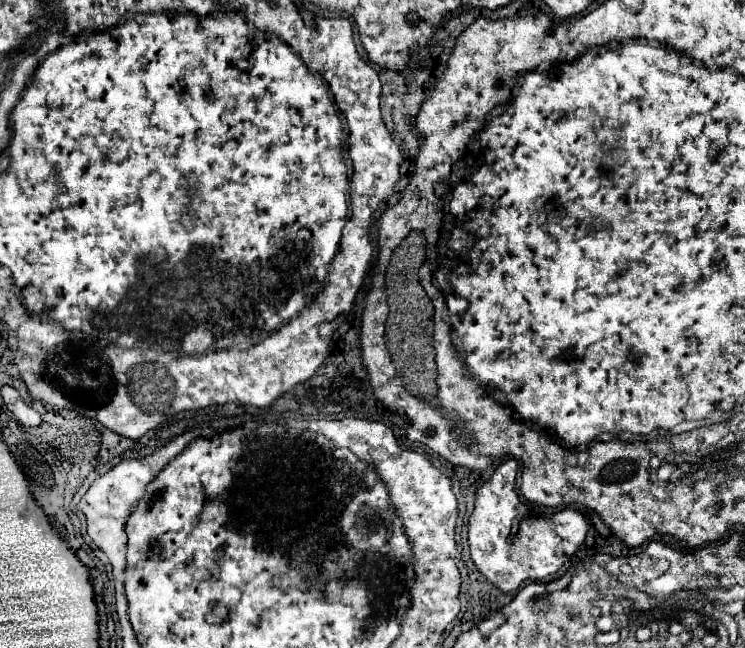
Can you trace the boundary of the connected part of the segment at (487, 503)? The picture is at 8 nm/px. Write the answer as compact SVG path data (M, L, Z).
M502 462L488 482L476 490L476 508L468 520L470 554L478 570L502 592L514 592L524 582L544 580L556 574L566 558L570 558L584 542L588 522L574 508L556 510L546 518L526 520L528 506L518 498L514 484L518 474L518 462Z

